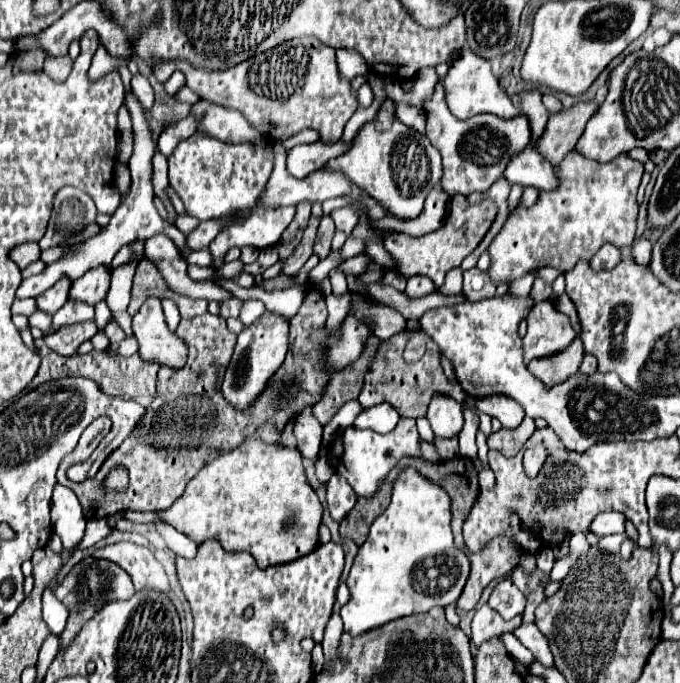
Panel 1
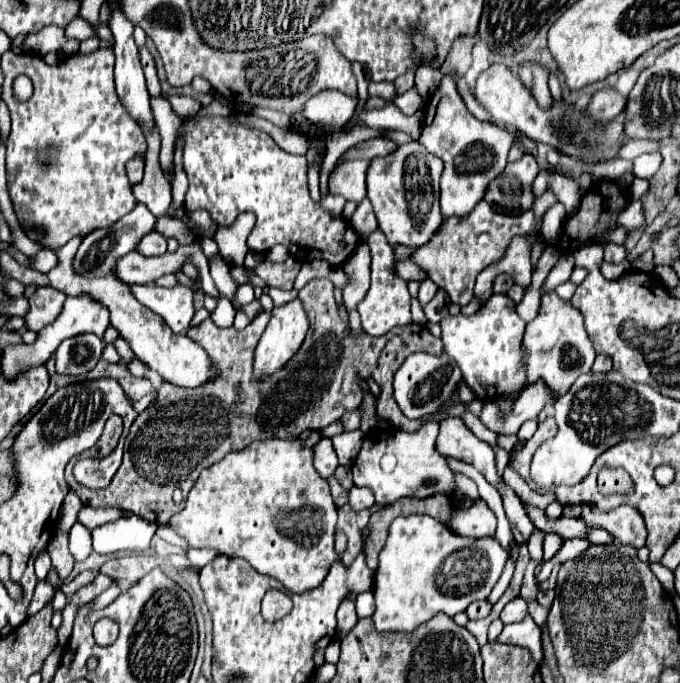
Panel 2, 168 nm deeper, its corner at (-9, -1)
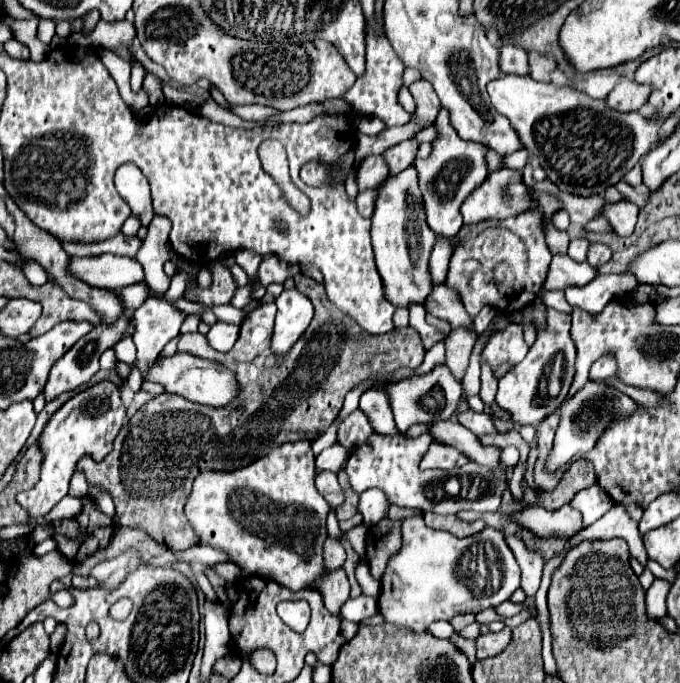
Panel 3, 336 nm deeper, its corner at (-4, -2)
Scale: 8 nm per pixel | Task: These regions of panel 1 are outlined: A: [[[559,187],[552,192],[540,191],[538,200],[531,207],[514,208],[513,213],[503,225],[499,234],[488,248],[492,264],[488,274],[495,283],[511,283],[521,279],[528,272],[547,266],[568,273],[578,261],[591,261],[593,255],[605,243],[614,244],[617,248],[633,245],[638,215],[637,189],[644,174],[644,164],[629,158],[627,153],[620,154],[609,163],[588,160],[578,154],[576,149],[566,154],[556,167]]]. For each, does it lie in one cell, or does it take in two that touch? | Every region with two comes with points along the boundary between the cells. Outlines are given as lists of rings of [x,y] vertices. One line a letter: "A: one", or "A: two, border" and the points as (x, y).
A: one

